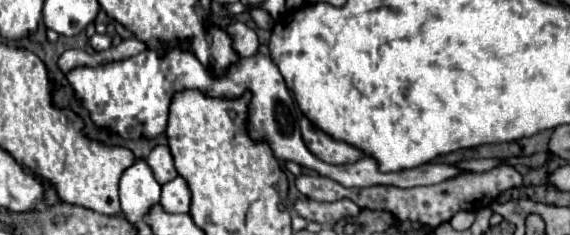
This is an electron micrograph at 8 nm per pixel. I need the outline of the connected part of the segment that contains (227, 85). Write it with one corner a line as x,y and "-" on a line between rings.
174,48
172,52
166,52
160,56
154,50
146,50
140,56
132,56
118,62
108,62
96,68
78,66
66,74
66,80
74,88
74,98
80,102
84,110
90,112
90,118
94,126
118,134
126,140
136,138
158,138
166,130
168,122
168,108
176,92
184,90
200,90
206,96
212,98
242,98
248,90
252,94
248,116
246,116
246,132
254,142
264,142
272,148
274,156
278,160
292,160
304,168
310,168
318,172
320,176
332,178
338,184
346,188
362,188
362,186
374,186
374,184
390,184
398,188
412,188
412,186
424,186
424,184
438,184
442,180
448,180
456,174
460,174
458,168
448,164
424,164
412,170
400,170
400,172
380,172
378,162
372,156
364,156
362,160
354,164
344,166
332,166
322,160
318,160
302,142
300,136
300,118
302,112
296,106
290,90
286,88
286,82
278,70
278,66
272,62
270,56
254,54
250,58
240,58
224,74
210,72
190,50

